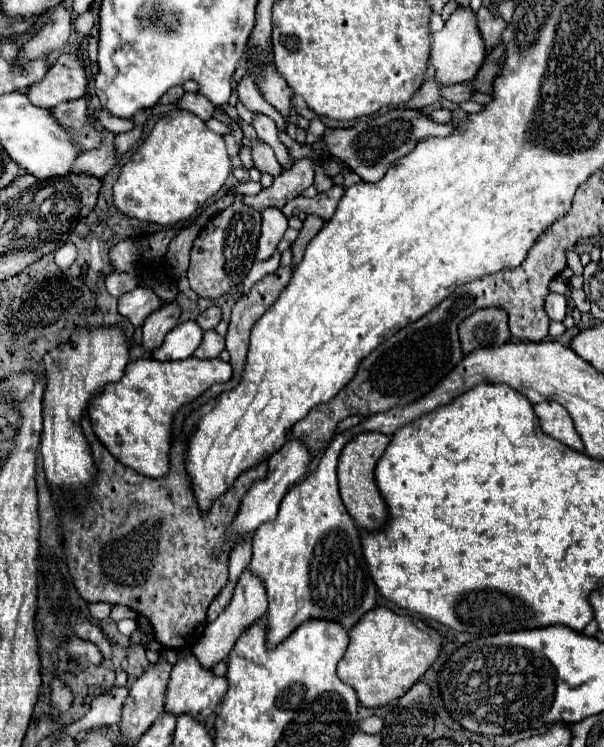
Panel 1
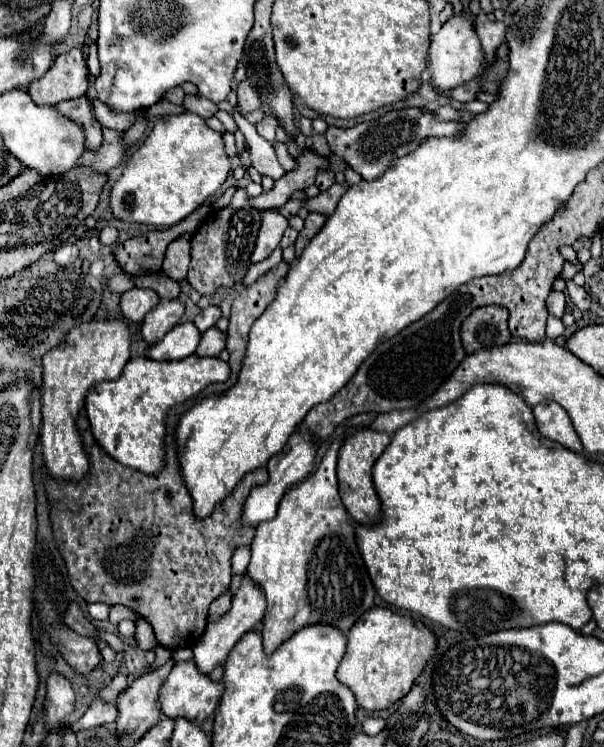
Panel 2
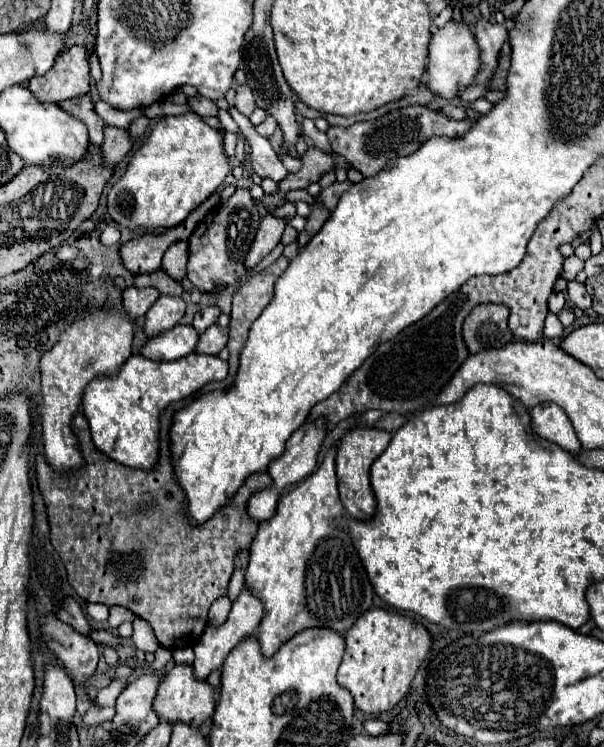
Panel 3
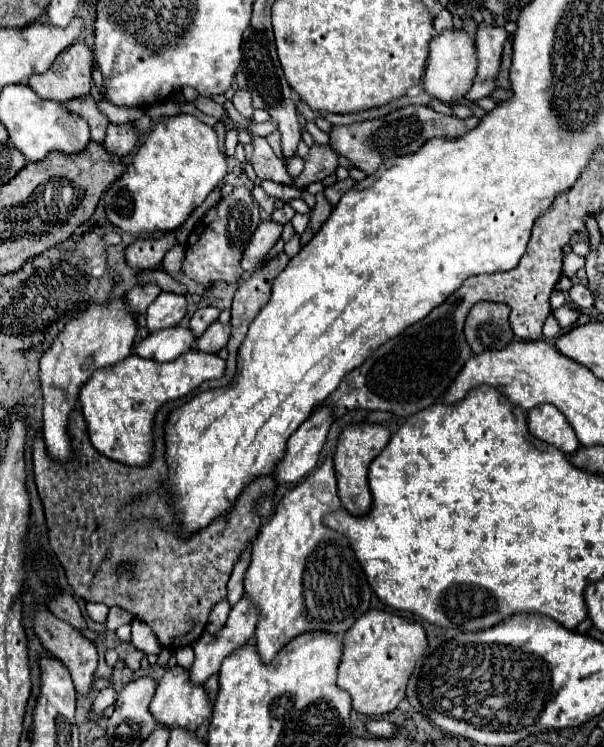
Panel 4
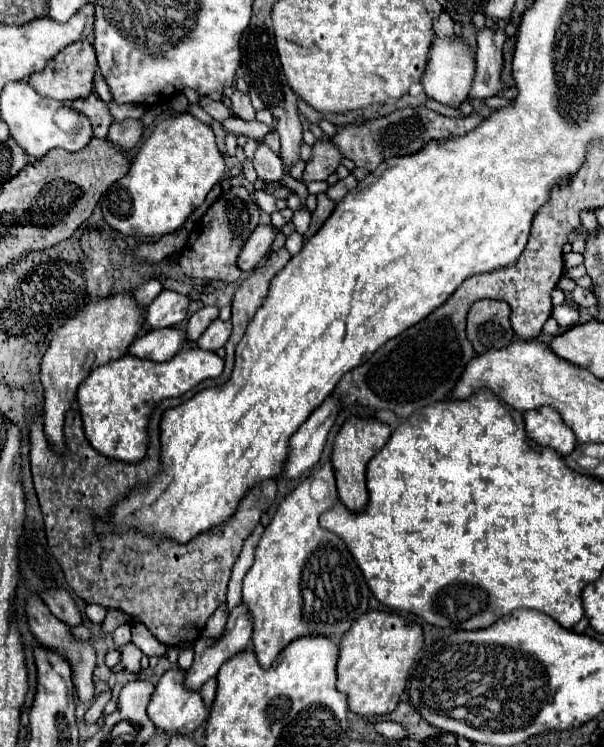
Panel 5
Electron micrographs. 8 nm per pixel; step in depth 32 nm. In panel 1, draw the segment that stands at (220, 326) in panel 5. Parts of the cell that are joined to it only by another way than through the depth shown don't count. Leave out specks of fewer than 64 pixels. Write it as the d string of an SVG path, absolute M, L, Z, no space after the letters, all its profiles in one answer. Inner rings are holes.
M216 330L204 332L204 340L200 348L194 352L196 358L218 358L220 352L224 350L224 338L216 334Z

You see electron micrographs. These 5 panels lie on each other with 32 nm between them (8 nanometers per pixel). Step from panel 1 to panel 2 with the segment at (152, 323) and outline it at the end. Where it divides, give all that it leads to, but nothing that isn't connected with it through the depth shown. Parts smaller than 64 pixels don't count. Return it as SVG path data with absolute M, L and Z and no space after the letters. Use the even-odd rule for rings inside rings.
M160 300L158 306L150 310L150 314L146 314L142 322L144 342L148 346L160 342L164 334L170 332L178 324L182 314L184 314L184 306L180 300Z

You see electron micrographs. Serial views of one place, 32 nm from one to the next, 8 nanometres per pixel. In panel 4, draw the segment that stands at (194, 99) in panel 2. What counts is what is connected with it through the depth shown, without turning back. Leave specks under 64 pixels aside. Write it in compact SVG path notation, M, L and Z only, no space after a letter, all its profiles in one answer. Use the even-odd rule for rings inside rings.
M198 96L196 100L194 100L194 106L202 112L202 114L208 114L208 116L214 116L214 118L222 118L222 114L226 112L220 104L216 104L212 98L202 98L202 96Z

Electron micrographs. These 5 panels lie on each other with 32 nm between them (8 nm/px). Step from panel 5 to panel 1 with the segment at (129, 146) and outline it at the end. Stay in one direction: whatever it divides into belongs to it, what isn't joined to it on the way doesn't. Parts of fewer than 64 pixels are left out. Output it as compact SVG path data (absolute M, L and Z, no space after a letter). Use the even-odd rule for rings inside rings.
M108 132L104 142L100 144L100 148L86 150L74 160L74 166L70 168L70 172L88 174L88 176L102 180L116 164L118 164L118 158L114 156L114 134Z

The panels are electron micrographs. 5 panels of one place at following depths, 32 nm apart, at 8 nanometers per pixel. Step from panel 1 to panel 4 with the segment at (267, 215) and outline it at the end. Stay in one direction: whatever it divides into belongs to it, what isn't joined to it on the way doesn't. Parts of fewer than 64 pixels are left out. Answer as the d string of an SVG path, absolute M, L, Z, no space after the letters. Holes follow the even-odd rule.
M270 220L260 222L258 230L252 236L252 244L248 244L248 252L244 252L244 260L242 260L242 268L252 272L258 268L258 264L262 262L262 258L270 252L270 248L280 240L282 234L282 224Z

